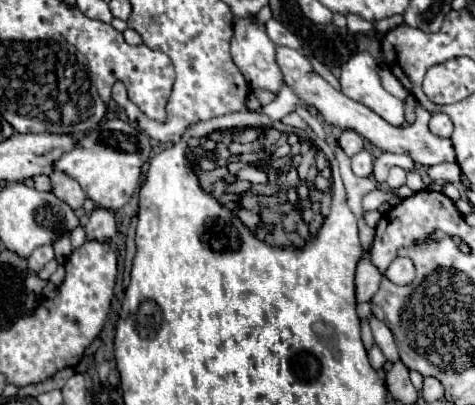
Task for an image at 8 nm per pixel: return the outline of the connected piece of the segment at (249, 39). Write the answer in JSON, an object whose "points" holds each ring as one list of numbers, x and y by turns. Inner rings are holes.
{"points":[[253,18,235,20,233,40,231,40,231,56,245,80,249,82,251,90,269,90,277,94,281,90,281,68,275,60,275,44,269,40,263,24,253,24]]}

